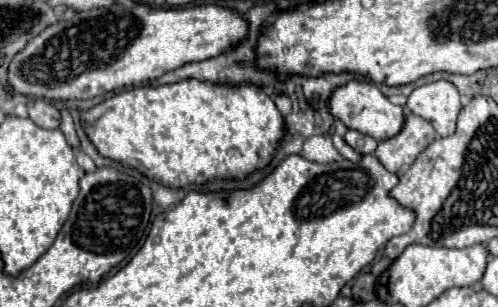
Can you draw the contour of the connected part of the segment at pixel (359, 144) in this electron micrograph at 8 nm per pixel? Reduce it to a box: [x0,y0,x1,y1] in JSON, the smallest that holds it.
[344,130,378,154]

